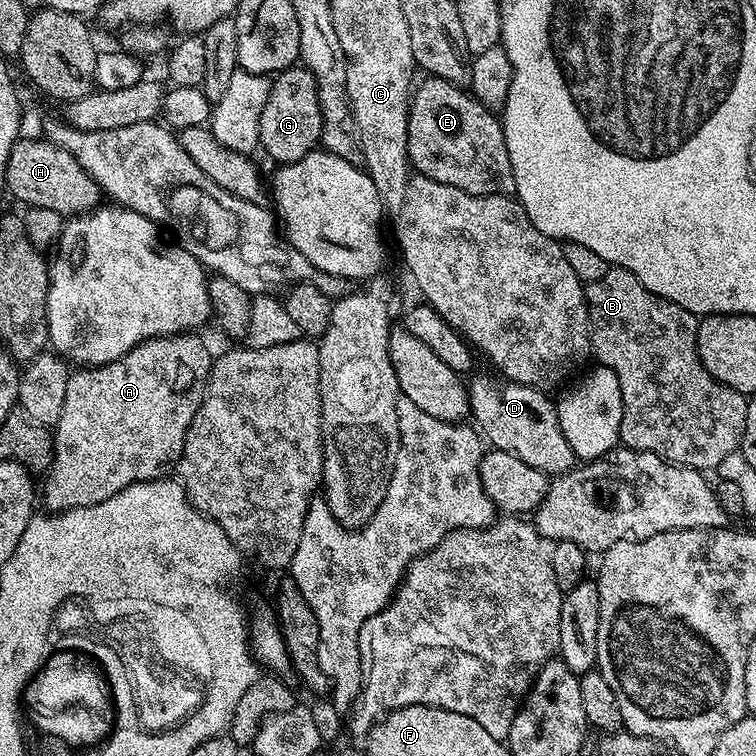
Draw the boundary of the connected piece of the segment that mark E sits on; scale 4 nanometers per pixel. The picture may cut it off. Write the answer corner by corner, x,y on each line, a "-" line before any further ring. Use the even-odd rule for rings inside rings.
429,75
415,85
408,106
408,159
411,167
421,176
429,176
438,182
446,182
458,190
466,190
475,196
503,196
516,187
514,170
510,166
510,154
506,150
503,123
497,113
476,101
471,91
442,78

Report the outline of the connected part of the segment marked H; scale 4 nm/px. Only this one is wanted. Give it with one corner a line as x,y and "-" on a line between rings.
41,138
41,140
24,139
17,139
16,143
12,145
8,159
3,161
6,172
2,175
3,182
8,183
9,190
24,203
24,206
28,208
53,208
61,214
79,214
91,211
101,203
100,188
94,182
94,178
90,178
90,174
86,174
86,170
82,170
82,166
78,166
74,154
62,150
47,138

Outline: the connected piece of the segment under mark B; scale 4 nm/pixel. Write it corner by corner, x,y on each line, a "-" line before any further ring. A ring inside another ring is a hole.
615,266
609,267
598,282
585,284
584,297
588,303
591,355
597,365
608,367
618,376
621,386
624,417
619,443
623,447
633,452
649,452
670,464
697,470
714,470
726,454
739,449
746,430
749,397
718,382
704,369
696,345
700,326
693,312
646,290
630,270

